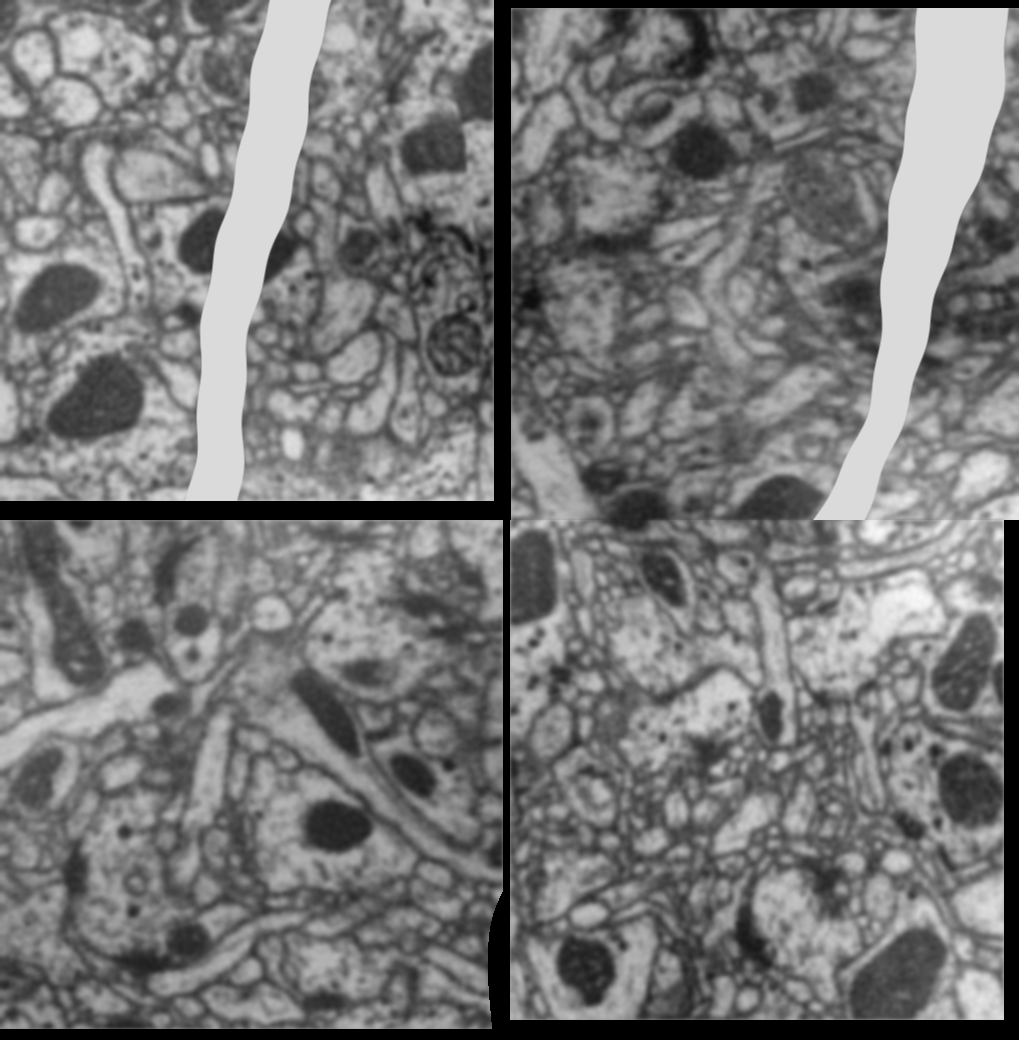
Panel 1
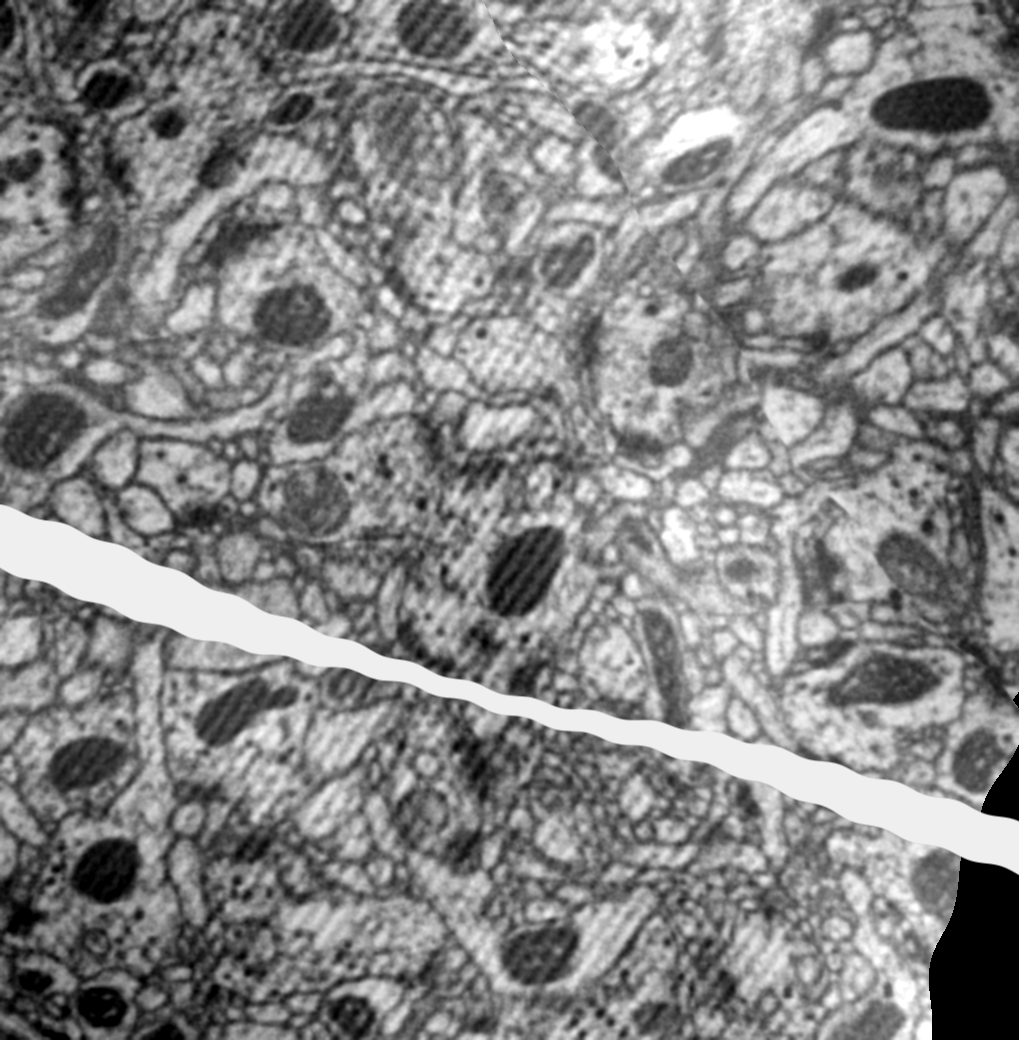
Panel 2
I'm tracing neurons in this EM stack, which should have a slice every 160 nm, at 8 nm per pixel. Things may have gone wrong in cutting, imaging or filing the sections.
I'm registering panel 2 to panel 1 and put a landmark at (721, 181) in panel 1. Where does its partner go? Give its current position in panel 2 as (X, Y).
(313, 56)

